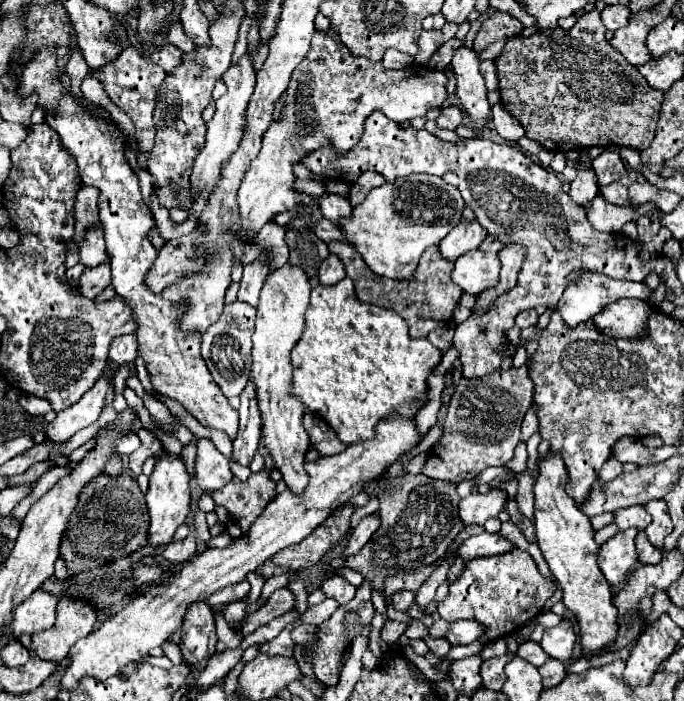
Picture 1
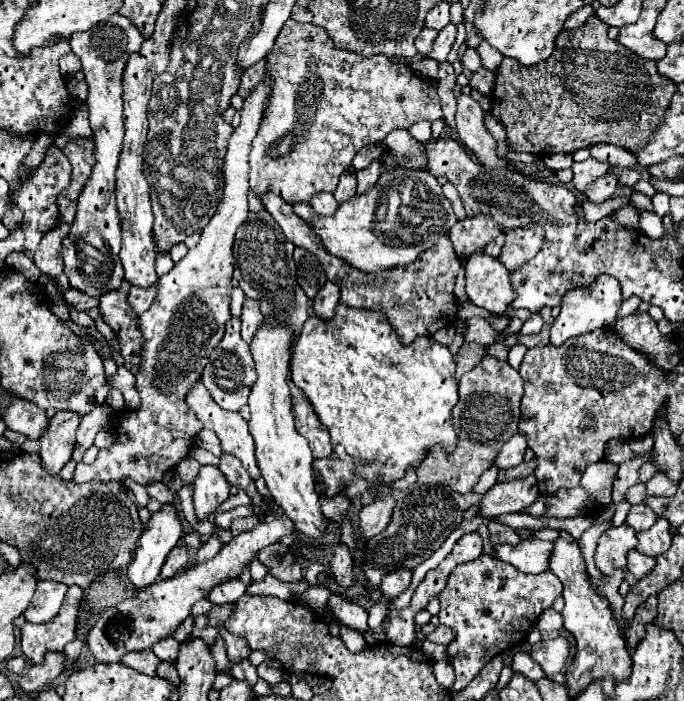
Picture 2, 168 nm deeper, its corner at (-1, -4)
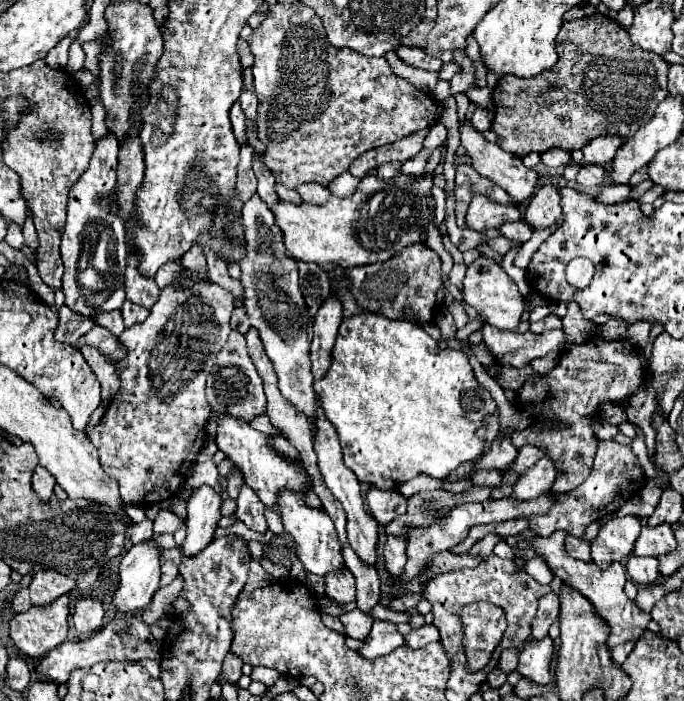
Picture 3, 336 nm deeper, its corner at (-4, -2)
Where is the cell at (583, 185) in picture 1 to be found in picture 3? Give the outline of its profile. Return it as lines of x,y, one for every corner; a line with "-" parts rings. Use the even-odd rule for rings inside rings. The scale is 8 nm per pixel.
600,136
590,140
582,152
584,152
584,164
610,164
614,160
614,154
618,152
618,148
622,146
622,138
620,136

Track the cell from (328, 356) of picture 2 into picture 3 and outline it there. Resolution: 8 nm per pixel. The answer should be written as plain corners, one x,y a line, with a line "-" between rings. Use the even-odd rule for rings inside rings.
370,312
342,320
332,350
332,364
326,376
314,380
314,392
326,418
338,432
344,464
360,482
372,482
382,490
394,490
418,474
444,478
458,464
478,458
484,442
474,432
482,426
484,416
496,410
494,398
476,382
464,352
440,348
414,322
390,320

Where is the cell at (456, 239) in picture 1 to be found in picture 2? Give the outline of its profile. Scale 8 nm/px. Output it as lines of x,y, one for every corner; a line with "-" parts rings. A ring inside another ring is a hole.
485,214
463,218
449,230
449,238
457,256
469,256
479,248
485,248
485,244
491,242
497,234
497,222

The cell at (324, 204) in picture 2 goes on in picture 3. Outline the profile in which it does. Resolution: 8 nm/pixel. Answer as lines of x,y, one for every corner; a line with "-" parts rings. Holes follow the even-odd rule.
302,184
296,188
296,192
302,196
304,202
318,204
318,206
322,206
330,198
330,190
324,186
318,186
318,184

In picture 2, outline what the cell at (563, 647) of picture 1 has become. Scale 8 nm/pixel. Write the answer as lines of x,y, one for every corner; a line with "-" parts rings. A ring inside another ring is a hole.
559,636
555,640
545,640
545,642
537,642
531,646
529,656
541,666
541,670
551,676
563,670
567,656
569,656
569,642

